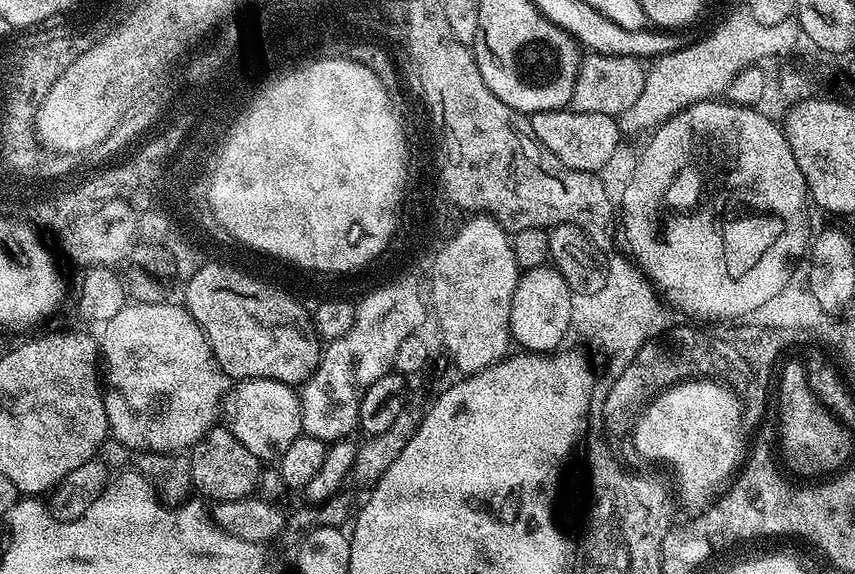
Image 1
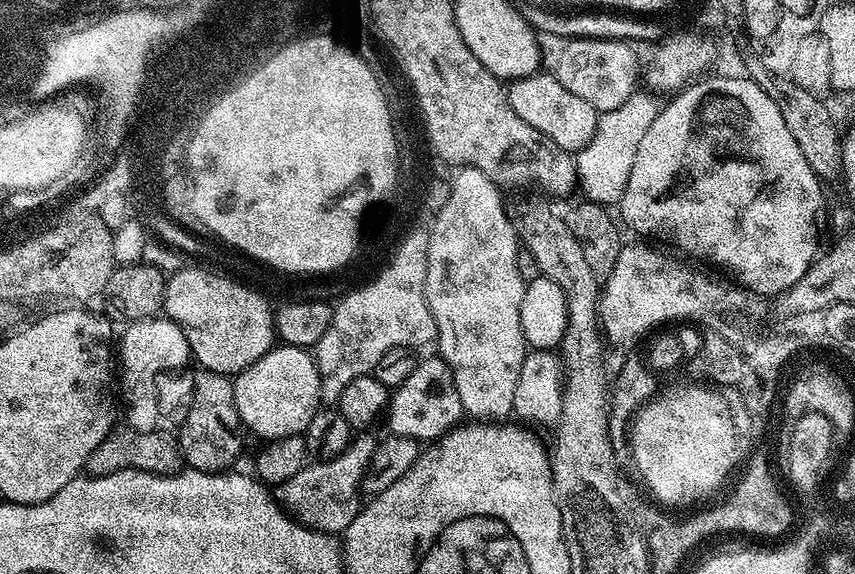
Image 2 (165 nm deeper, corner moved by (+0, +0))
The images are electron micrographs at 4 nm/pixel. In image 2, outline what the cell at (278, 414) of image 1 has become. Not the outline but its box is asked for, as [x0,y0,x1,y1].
[232,346,322,442]

